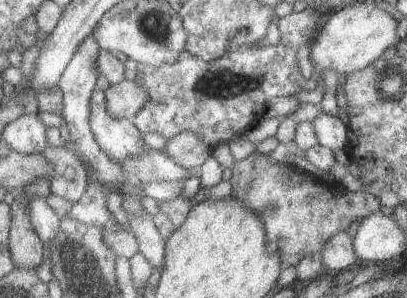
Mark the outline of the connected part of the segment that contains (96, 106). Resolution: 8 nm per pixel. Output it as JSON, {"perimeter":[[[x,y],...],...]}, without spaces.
{"perimeter":[[[96,91],[92,95],[90,120],[98,144],[118,163],[131,156],[140,156],[148,146],[134,119],[113,117],[107,106],[105,91]]]}

